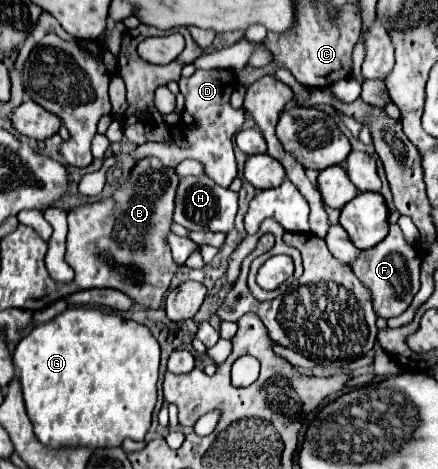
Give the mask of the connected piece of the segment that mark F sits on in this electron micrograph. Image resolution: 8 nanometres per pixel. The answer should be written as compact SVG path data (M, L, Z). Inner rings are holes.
M392 224L388 236L380 244L376 244L376 248L364 250L364 256L360 256L356 264L352 264L352 270L358 276L358 280L370 290L372 306L378 316L400 316L410 306L414 294L420 288L420 258L422 256L418 254L418 250L406 244L398 224Z

